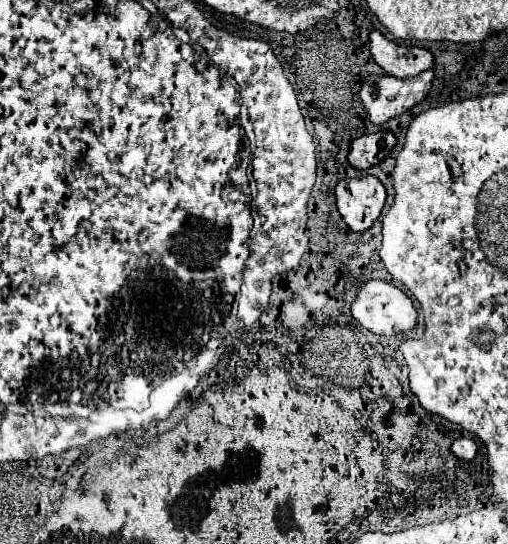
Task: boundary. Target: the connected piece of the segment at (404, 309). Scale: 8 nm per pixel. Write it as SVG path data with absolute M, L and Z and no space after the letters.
M368 280L358 288L356 300L352 304L352 316L364 328L376 334L400 334L412 330L416 324L416 310L412 306L412 300L400 288L384 280Z

